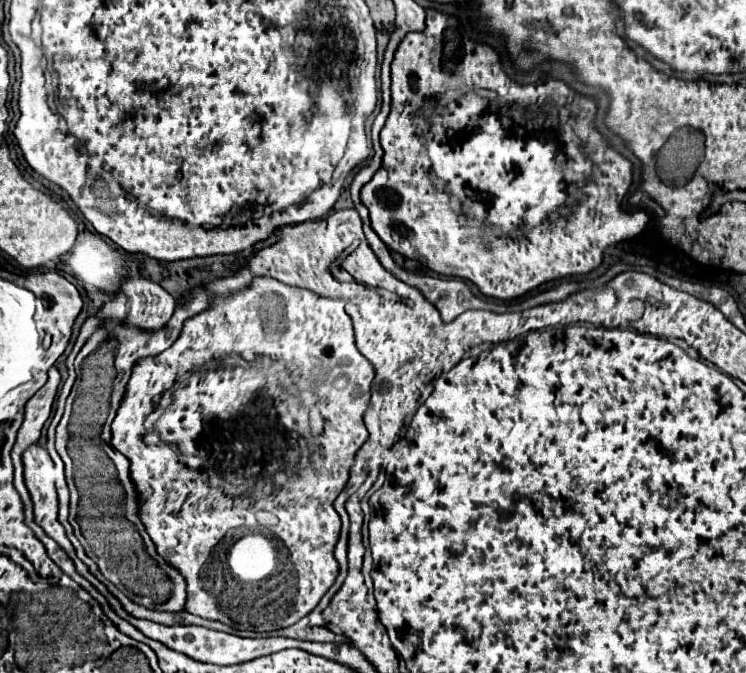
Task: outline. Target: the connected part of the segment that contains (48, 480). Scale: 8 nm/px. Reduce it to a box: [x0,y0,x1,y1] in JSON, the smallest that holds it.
[24,445,90,581]

